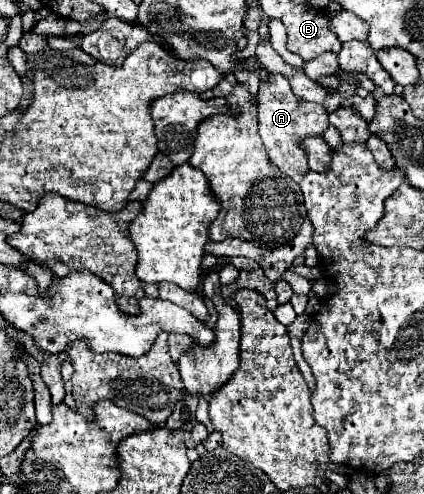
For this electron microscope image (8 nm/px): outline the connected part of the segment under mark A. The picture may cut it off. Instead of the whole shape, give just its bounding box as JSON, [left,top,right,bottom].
[257,75,329,183]

